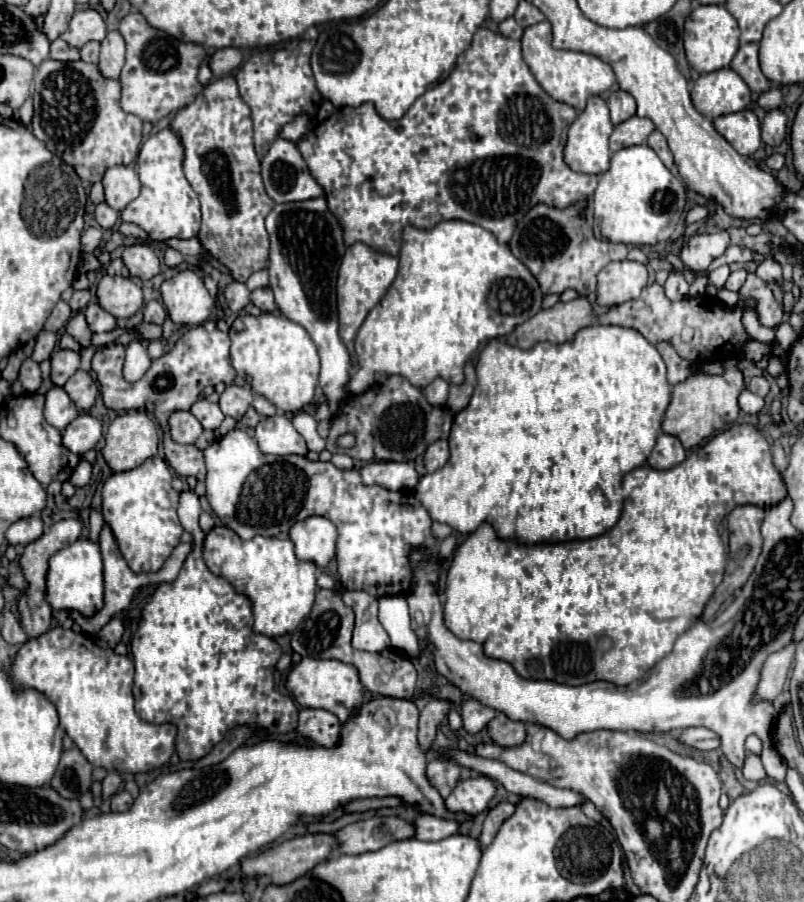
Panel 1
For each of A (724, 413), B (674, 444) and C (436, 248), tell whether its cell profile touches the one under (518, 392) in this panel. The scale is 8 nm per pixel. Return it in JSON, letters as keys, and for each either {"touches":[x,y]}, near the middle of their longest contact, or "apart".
{"A":{"touches":[666,409]},"B":{"touches":[653,448]},"C":{"touches":[494,338]}}

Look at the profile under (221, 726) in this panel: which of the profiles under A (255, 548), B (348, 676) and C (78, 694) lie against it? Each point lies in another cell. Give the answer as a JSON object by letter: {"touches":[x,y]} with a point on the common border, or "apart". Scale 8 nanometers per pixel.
{"A":{"touches":[235,589]},"B":{"touches":[291,696]},"C":{"touches":[140,715]}}

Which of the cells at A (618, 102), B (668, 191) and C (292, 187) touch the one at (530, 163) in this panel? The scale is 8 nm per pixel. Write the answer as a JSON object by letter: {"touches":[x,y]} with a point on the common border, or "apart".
{"A":"apart","B":{"touches":[597,184]},"C":{"touches":[309,170]}}

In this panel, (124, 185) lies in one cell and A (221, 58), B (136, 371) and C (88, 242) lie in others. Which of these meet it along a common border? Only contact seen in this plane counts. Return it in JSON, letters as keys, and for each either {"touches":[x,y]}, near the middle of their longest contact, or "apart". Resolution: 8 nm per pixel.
{"A":"apart","B":"apart","C":"apart"}

